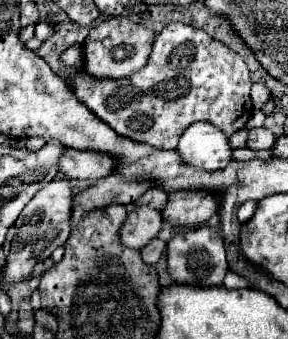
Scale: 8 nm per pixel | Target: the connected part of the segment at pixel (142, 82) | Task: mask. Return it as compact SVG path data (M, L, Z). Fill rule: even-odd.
M168 23L162 33L156 37L152 53L144 69L134 73L124 81L88 81L80 71L76 81L70 85L76 97L104 123L108 123L118 135L128 137L138 143L146 143L156 149L176 149L180 135L190 123L208 121L216 125L226 137L232 137L238 129L244 129L250 115L252 115L252 101L250 101L250 71L244 59L226 47L224 43L208 37L204 31L194 29L186 23Z

